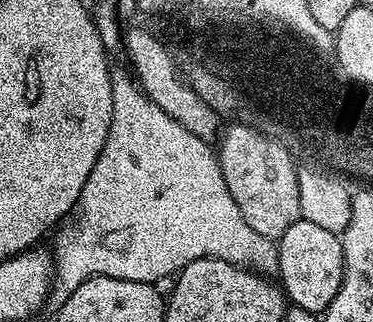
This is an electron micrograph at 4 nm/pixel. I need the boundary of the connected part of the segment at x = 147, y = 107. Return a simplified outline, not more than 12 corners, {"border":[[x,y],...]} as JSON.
{"border":[[110,66],[57,299],[222,259],[276,276],[218,152]]}

